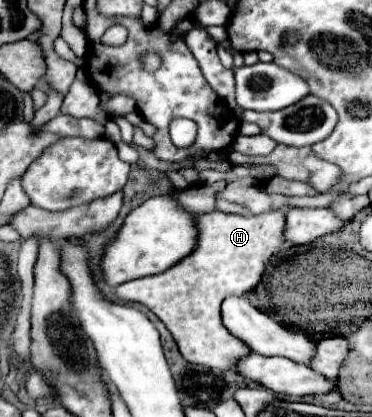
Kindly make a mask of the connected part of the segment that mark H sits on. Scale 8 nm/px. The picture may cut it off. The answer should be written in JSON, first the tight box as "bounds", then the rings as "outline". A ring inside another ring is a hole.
{"bounds":[115,210,285,370],"outline":[[[283,210],[277,212],[265,212],[257,216],[241,216],[241,214],[225,214],[225,212],[209,212],[209,214],[199,214],[197,216],[197,246],[195,250],[179,260],[171,270],[165,270],[163,274],[157,276],[147,276],[147,278],[137,278],[131,282],[125,282],[123,286],[117,286],[115,294],[121,302],[135,302],[147,306],[173,334],[177,348],[187,362],[209,366],[209,368],[219,368],[219,370],[235,370],[235,362],[249,354],[251,350],[231,336],[225,326],[221,324],[221,302],[229,294],[243,296],[249,290],[253,290],[269,262],[269,258],[285,244],[283,240]]]}

